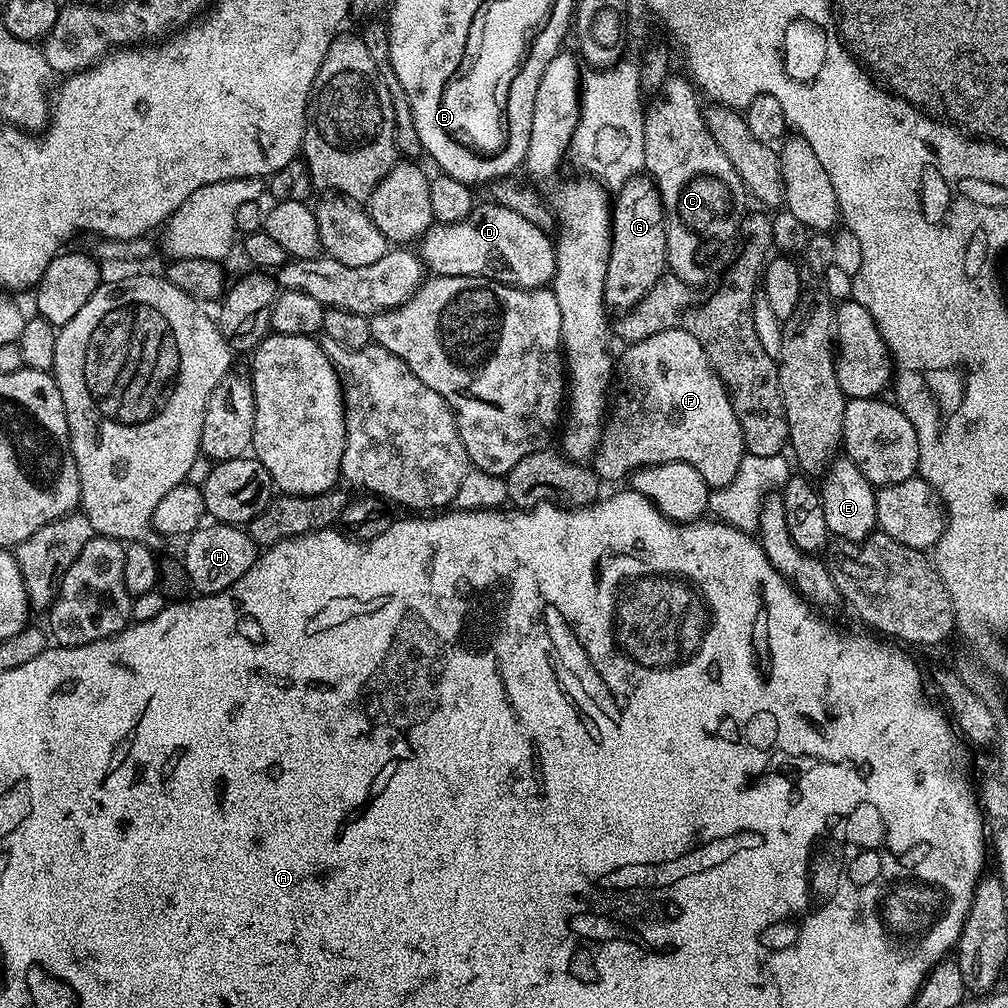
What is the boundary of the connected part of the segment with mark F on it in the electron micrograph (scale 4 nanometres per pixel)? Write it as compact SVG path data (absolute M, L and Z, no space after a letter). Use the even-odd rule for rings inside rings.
M664 326L661 327L658 334L654 334L645 340L640 340L637 344L627 345L623 350L625 352L621 356L619 353L618 359L614 364L614 399L610 404L610 415L604 425L604 434L600 441L598 455L594 460L596 475L604 482L608 482L608 480L627 481L632 473L639 468L649 468L650 466L669 464L670 462L682 462L683 464L694 466L694 470L698 470L698 474L702 474L702 478L708 483L709 489L730 486L730 482L734 482L734 474L738 474L738 468L742 466L742 460L746 455L744 435L742 434L742 426L734 414L732 399L728 396L728 387L720 381L718 374L712 369L711 362L706 358L706 350L702 350L698 338L694 338L694 334L690 334L685 328Z

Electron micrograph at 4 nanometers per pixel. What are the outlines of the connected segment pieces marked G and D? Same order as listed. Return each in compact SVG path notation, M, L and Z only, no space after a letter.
M647 174L633 175L618 191L618 200L611 207L612 246L608 259L606 274L605 305L618 314L623 314L650 292L653 286L661 283L663 272L668 268L668 251L666 250L666 230L664 229L664 207L656 189L656 183Z
M485 202L456 224L439 224L428 229L418 244L418 255L429 273L438 276L485 276L511 288L547 288L556 277L556 245L553 237L526 222L519 214L502 206Z

